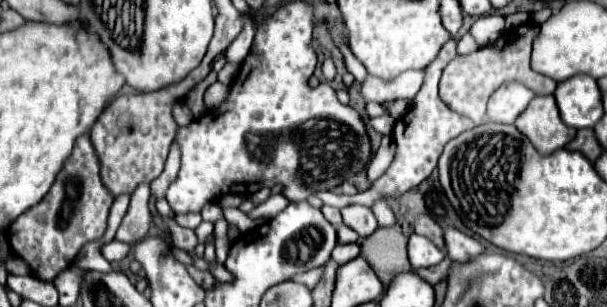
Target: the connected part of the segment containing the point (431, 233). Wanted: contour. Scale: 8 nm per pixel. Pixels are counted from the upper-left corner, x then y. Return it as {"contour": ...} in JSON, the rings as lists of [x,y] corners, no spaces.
{"contour":[[[418,214],[416,222],[414,222],[414,232],[422,234],[430,240],[434,240],[434,244],[438,244],[440,248],[444,248],[444,240],[442,240],[442,228],[438,226],[438,222],[434,218],[430,218],[428,214]]]}

